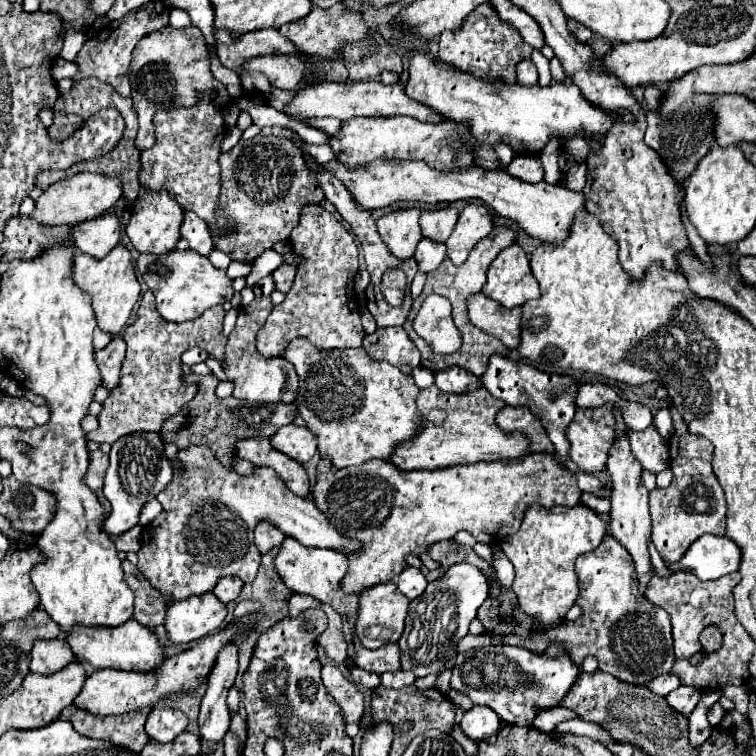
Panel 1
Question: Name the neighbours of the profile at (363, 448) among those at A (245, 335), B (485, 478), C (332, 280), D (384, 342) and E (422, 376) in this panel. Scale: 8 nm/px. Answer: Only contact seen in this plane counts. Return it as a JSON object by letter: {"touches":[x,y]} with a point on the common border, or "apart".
{"A":{"touches":[296,375]},"B":{"touches":[341,467]},"C":{"touches":[316,346]},"D":{"touches":[385,361]},"E":{"touches":[414,381]}}

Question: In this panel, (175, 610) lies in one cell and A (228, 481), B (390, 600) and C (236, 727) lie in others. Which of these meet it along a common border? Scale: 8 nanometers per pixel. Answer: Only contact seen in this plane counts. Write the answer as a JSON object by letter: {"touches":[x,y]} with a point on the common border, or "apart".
{"A":{"touches":[189,597]},"B":"apart","C":"apart"}

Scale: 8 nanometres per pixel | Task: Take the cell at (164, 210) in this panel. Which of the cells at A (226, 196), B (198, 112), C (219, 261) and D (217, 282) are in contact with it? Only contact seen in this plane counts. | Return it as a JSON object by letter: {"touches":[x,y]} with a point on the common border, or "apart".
{"A":"apart","B":{"touches":[168,191]},"C":"apart","D":{"touches":[157,253]}}

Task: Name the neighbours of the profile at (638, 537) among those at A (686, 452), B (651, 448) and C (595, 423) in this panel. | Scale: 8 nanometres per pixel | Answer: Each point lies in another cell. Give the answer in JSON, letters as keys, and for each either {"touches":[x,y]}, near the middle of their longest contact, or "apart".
{"A":{"touches":[649,514]},"B":{"touches":[631,453]},"C":{"touches":[608,454]}}

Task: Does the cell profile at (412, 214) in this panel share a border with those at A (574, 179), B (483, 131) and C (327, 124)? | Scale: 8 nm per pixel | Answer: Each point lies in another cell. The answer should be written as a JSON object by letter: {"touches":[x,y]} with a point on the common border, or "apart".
{"A":"apart","B":"apart","C":"apart"}

